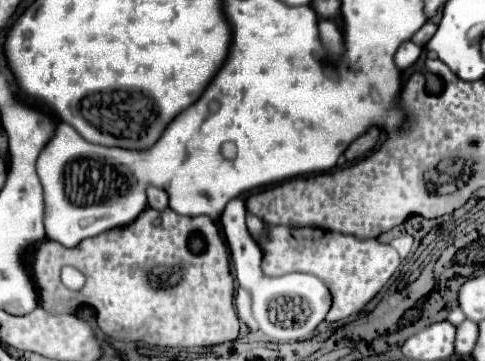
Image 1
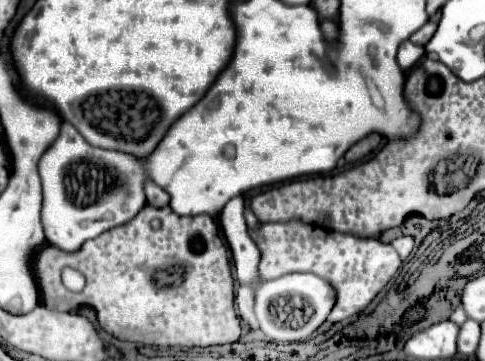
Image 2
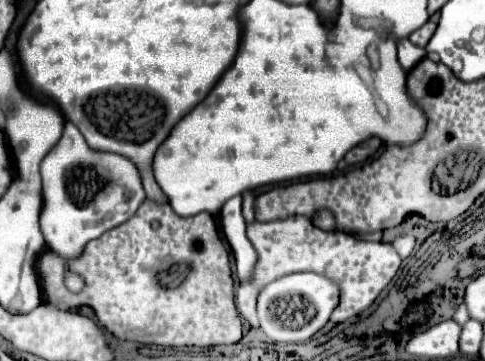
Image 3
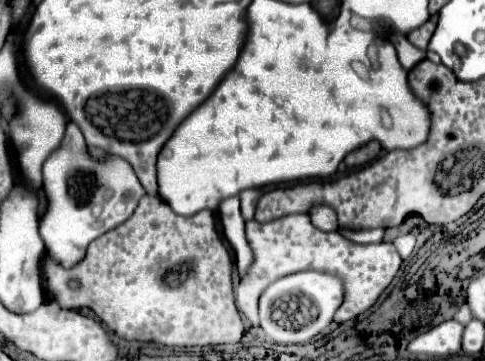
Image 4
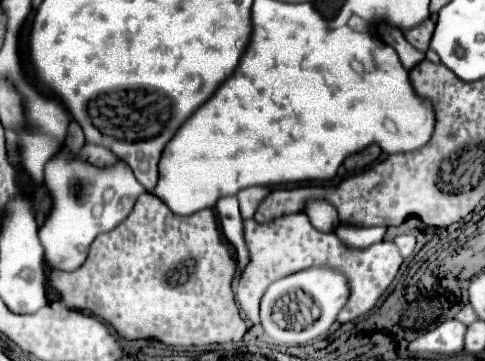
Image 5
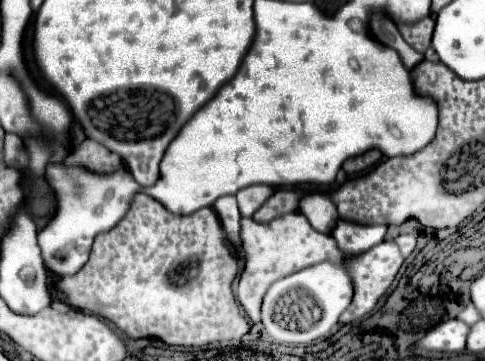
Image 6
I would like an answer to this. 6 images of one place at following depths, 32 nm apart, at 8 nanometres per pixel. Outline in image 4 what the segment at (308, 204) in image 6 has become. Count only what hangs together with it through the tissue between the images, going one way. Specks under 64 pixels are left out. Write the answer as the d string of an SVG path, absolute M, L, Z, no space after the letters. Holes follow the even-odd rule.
M316 206L314 210L310 210L310 218L312 218L314 226L320 228L320 230L324 230L324 232L332 232L332 230L338 228L336 214L328 206Z

